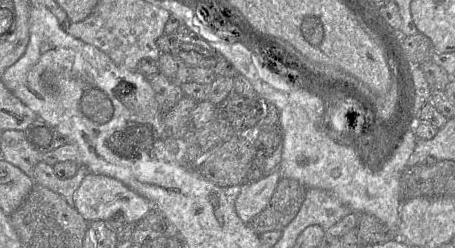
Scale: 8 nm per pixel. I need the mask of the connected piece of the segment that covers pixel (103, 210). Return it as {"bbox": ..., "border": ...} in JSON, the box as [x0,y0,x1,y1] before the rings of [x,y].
{"bbox":[74,173,153,223],"border":[[[88,173],[76,190],[74,207],[88,222],[106,221],[112,216],[122,216],[126,223],[137,223],[153,209],[146,198],[128,188],[121,181],[94,173]]]}

